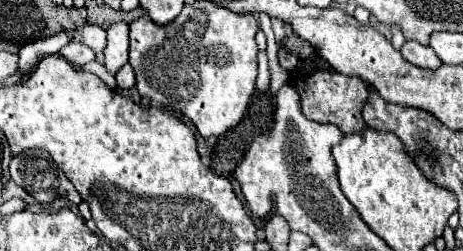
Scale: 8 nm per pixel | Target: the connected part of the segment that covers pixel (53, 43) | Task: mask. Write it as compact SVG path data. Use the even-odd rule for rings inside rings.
M58 33L54 37L46 37L46 39L38 39L38 41L32 41L32 43L26 43L24 47L20 47L18 51L18 71L20 73L30 73L34 69L34 65L46 57L46 55L52 55L52 53L58 53L66 43L72 41L72 35L70 33Z

